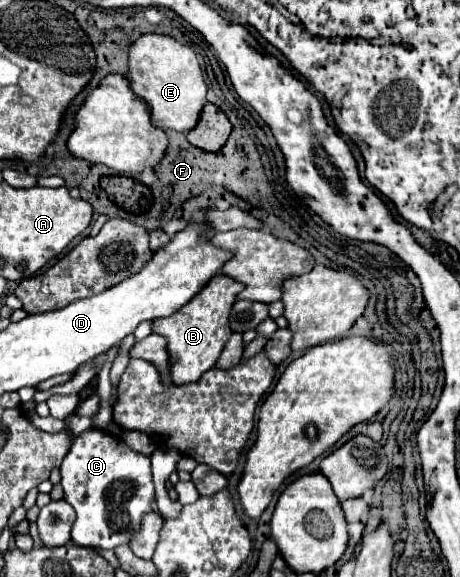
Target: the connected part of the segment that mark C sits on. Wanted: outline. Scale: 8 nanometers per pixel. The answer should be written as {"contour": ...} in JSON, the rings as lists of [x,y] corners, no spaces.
{"contour":[[[85,430],[73,440],[61,464],[61,486],[65,490],[65,502],[77,512],[71,530],[71,540],[77,546],[115,550],[121,544],[129,544],[141,528],[143,514],[155,510],[149,456],[131,450],[107,430]]]}

